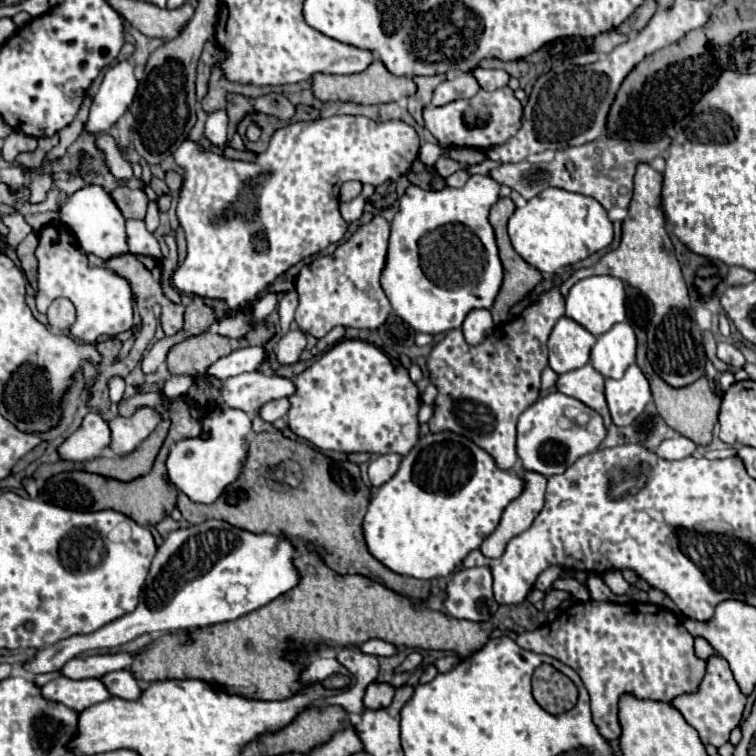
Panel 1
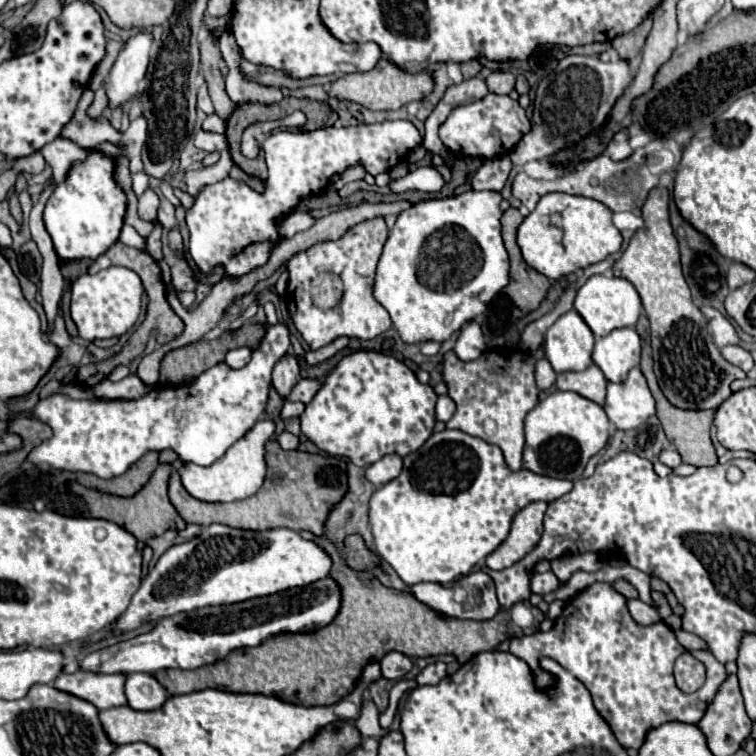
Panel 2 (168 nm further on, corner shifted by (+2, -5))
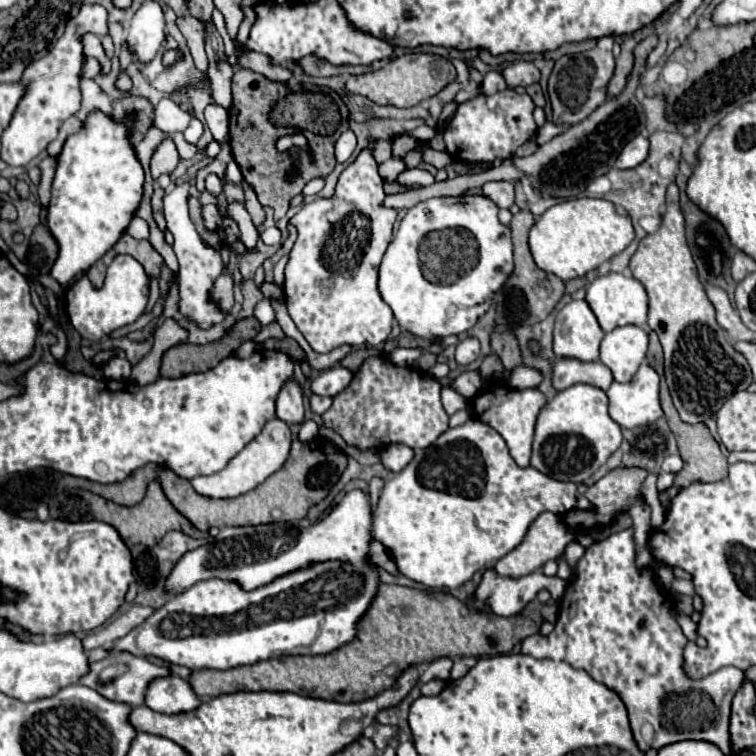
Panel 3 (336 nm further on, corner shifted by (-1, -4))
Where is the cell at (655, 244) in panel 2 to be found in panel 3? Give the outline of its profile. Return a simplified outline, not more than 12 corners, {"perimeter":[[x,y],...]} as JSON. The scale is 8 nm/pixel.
{"perimeter":[[676,184],[628,268],[684,422],[752,384],[684,236]]}

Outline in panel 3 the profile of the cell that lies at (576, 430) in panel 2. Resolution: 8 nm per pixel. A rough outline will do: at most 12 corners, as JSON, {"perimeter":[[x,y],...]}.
{"perimeter":[[574,384],[538,414],[530,464],[588,480],[620,446],[600,388]]}

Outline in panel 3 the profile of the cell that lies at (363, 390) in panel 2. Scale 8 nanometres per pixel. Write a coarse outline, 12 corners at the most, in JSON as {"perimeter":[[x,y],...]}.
{"perimeter":[[370,356],[320,416],[348,446],[428,448],[448,428],[426,372]]}

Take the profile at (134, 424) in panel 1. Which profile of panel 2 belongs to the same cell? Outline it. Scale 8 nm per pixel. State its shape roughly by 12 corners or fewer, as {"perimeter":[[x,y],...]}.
{"perimeter":[[277,323],[253,359],[139,399],[49,395],[33,465],[123,475],[147,451],[207,467],[263,415]]}

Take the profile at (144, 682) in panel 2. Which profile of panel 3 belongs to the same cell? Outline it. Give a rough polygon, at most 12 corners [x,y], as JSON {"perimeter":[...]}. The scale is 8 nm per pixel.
{"perimeter":[[176,676],[154,678],[144,704],[162,714],[190,712],[200,698]]}

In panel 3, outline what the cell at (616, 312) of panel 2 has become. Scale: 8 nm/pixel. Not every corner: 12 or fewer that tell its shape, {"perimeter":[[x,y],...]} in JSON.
{"perimeter":[[610,272],[586,288],[604,332],[646,324],[648,296],[632,276]]}

